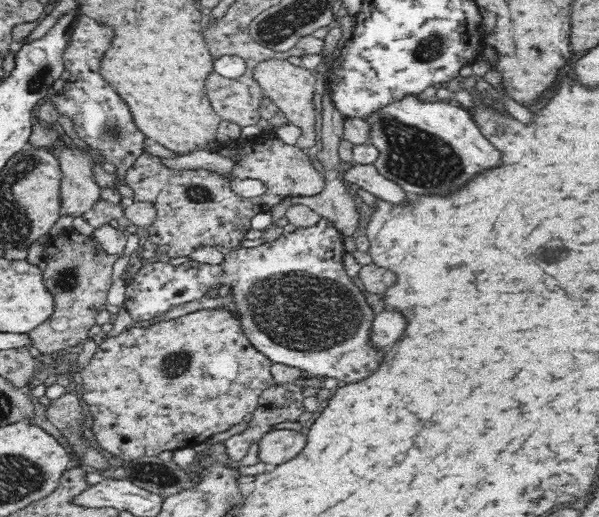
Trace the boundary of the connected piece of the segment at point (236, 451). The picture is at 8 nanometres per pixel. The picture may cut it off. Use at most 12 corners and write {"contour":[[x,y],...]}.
{"contour":[[272,383],[258,400],[247,430],[225,441],[239,461],[251,444],[305,412],[304,388]]}

